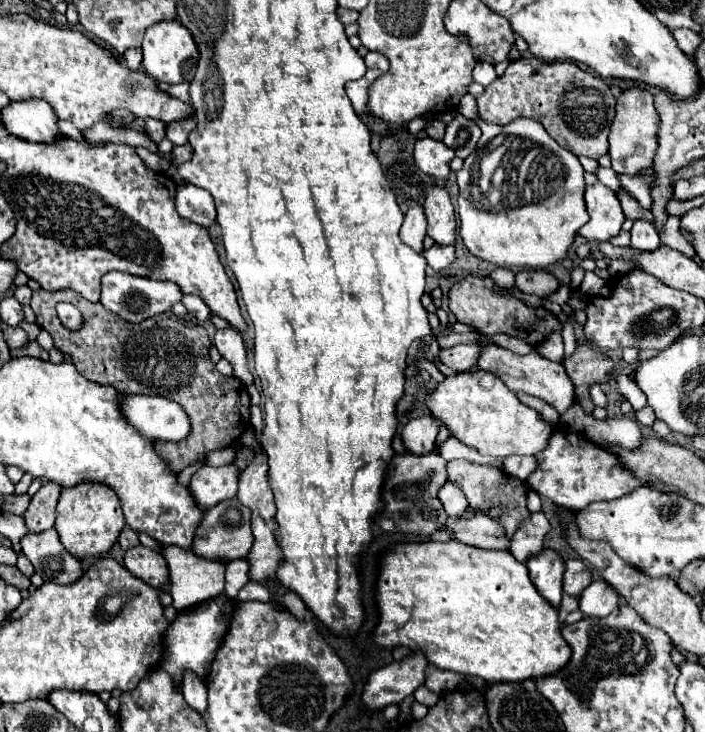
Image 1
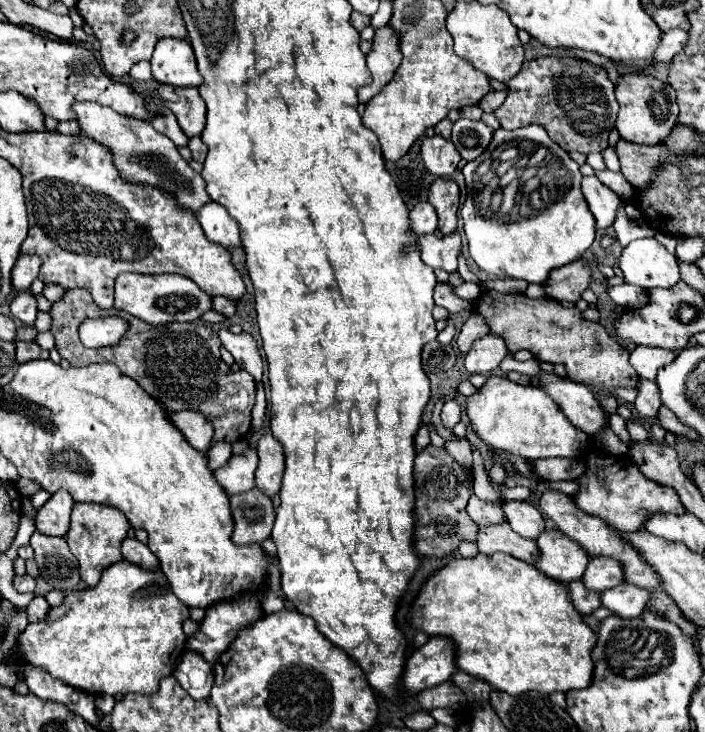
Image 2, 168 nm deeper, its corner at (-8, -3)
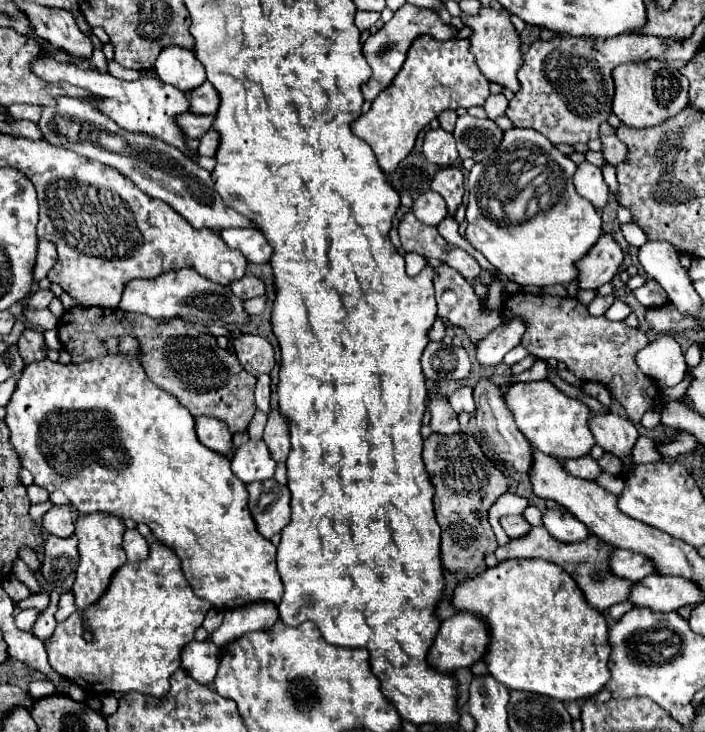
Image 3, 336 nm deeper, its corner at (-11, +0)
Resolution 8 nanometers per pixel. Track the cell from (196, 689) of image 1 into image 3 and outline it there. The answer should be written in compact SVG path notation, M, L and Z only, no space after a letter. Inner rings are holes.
M192 640L182 650L182 668L200 684L210 684L216 676L220 648L214 646L210 640L198 642Z

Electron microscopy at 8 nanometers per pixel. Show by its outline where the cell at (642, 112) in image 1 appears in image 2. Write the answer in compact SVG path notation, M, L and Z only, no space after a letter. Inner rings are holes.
M623 75L615 87L615 95L621 105L615 123L621 139L639 145L665 145L679 113L675 91L651 75Z

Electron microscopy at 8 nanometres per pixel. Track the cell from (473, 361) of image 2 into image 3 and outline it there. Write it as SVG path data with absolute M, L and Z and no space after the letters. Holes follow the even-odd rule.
M514 318L514 320L504 322L498 330L488 334L488 338L484 338L476 346L478 362L482 362L486 366L500 364L504 354L520 344L524 332L526 332L526 324L524 324L522 318Z

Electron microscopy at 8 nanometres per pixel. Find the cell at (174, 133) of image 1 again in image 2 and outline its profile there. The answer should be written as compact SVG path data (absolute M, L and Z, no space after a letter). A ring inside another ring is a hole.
M195 87L175 89L179 95L177 101L169 101L167 109L171 109L187 137L197 137L205 127L205 101L199 97Z

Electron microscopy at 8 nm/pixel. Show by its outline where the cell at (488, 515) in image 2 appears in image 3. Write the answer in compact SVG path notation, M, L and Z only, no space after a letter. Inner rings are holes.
M502 516L502 528L506 530L506 534L510 538L520 538L520 536L526 536L528 530L532 526L528 526L528 522L524 522L522 516Z

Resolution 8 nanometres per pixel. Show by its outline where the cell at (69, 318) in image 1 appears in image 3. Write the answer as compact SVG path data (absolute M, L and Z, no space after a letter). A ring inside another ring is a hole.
M122 336L116 356L102 356L68 366L46 358L26 366L6 406L6 424L22 466L32 472L40 488L48 492L62 490L80 516L104 512L148 524L156 540L178 554L194 594L212 602L214 608L232 610L260 600L278 606L284 588L274 560L276 546L266 540L256 530L256 522L252 522L246 484L232 474L226 456L200 444L192 414L180 406L172 394L150 382L138 364L138 340Z

